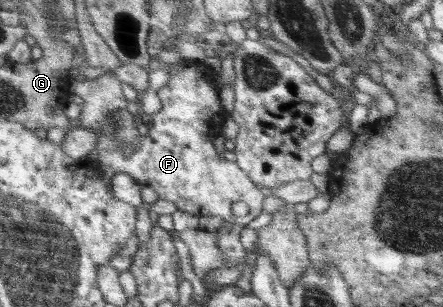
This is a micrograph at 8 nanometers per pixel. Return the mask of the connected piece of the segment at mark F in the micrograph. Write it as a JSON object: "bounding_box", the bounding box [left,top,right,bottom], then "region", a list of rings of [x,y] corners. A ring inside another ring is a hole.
{"bounding_box":[98,58,270,227],"region":[[[181,58],[177,64],[167,65],[162,68],[164,73],[172,74],[166,80],[167,86],[163,86],[156,94],[162,104],[161,110],[151,116],[153,127],[149,128],[148,134],[142,136],[142,140],[129,151],[111,152],[110,150],[99,150],[98,164],[112,168],[117,173],[125,173],[132,176],[141,186],[150,186],[159,199],[165,199],[175,204],[178,210],[201,210],[191,212],[191,214],[201,214],[207,216],[220,216],[223,220],[232,224],[240,224],[244,227],[254,218],[261,214],[262,202],[270,196],[270,191],[257,186],[249,175],[239,169],[236,163],[219,164],[221,156],[213,148],[213,138],[219,134],[219,124],[223,118],[223,108],[219,104],[217,96],[217,86],[211,80],[211,69],[204,62],[199,62],[187,58]],[[235,202],[245,202],[249,206],[248,214],[236,216],[231,211],[231,206]]]}

